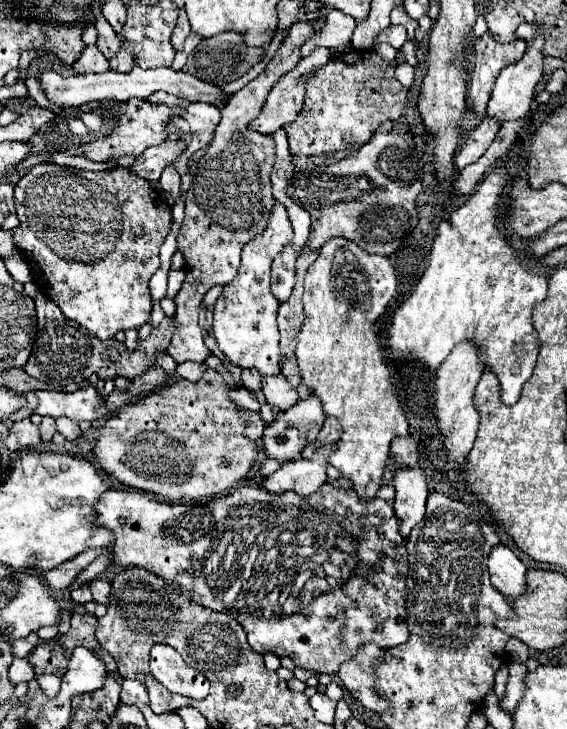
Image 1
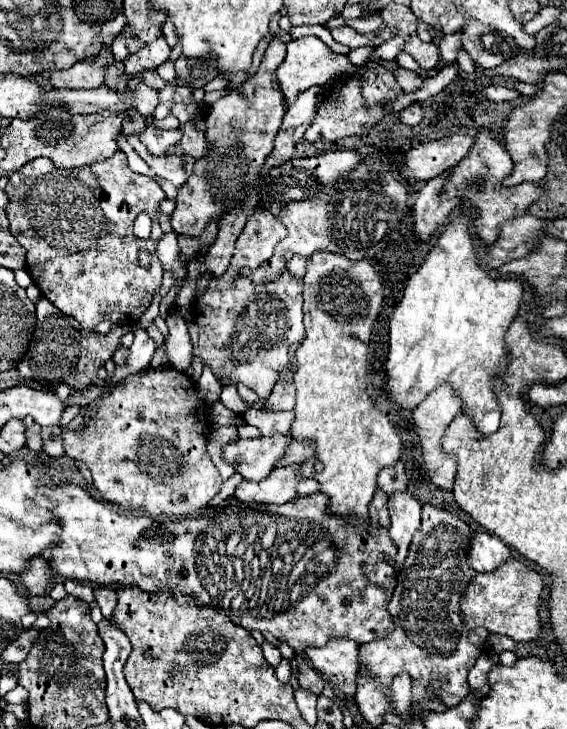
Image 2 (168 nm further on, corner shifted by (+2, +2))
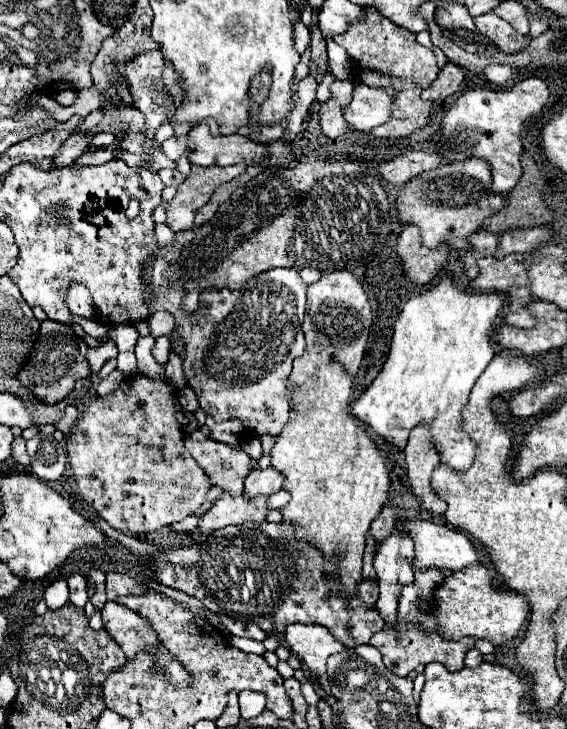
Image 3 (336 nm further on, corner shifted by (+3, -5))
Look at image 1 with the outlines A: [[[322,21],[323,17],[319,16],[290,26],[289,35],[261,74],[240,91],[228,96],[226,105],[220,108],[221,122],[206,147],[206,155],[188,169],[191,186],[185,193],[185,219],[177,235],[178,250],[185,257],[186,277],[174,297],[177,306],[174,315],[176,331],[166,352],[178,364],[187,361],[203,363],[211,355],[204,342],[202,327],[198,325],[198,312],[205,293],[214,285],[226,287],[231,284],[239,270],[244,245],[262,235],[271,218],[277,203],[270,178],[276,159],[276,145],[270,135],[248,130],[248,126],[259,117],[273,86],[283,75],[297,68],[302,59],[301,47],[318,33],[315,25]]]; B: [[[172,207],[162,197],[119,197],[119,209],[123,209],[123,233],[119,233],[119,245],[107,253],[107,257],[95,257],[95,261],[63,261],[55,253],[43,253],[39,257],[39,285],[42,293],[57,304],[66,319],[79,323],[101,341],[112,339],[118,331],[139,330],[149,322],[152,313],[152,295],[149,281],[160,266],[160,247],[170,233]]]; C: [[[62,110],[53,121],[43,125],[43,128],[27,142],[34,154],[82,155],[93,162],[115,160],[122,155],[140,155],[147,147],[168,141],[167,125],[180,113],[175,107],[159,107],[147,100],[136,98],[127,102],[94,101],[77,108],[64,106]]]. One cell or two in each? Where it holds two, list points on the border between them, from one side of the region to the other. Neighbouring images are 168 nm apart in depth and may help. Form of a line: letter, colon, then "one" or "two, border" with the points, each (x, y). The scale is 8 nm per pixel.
A: one
B: one
C: one

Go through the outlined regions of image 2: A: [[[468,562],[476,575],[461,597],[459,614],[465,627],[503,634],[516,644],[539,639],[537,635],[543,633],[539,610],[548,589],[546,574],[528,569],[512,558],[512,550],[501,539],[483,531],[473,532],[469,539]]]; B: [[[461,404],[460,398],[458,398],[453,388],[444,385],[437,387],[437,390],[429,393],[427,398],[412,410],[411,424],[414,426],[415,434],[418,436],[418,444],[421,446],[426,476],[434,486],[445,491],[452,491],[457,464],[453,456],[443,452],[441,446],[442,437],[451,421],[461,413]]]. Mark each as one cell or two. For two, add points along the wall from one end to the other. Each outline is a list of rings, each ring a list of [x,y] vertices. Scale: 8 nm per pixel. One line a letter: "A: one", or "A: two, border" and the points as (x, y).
A: two, border (512, 558), (508, 558), (489, 572), (476, 572)
B: one

